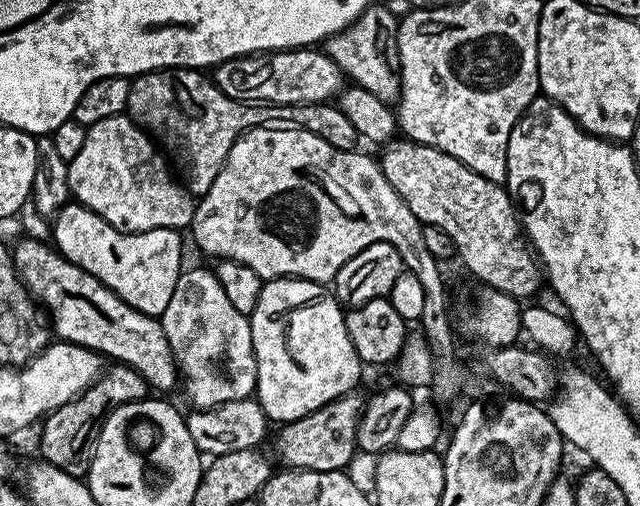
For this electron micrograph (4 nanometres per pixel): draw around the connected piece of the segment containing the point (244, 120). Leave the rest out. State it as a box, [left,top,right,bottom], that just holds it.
[126,68,361,196]

